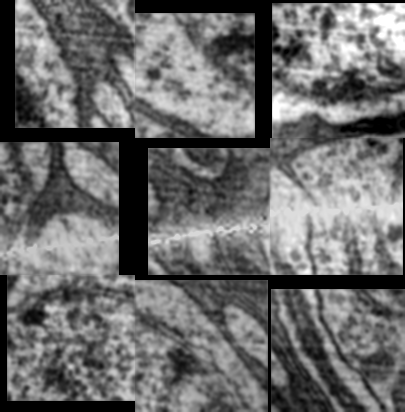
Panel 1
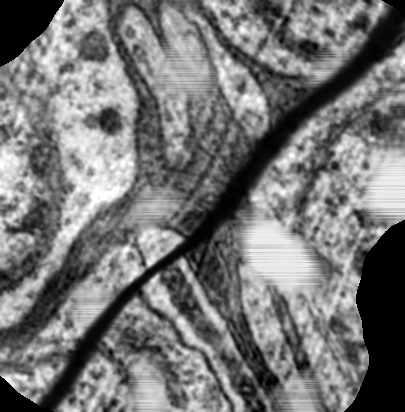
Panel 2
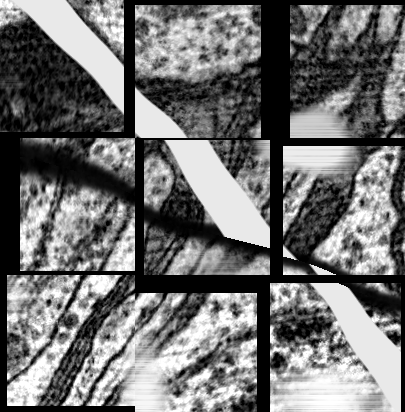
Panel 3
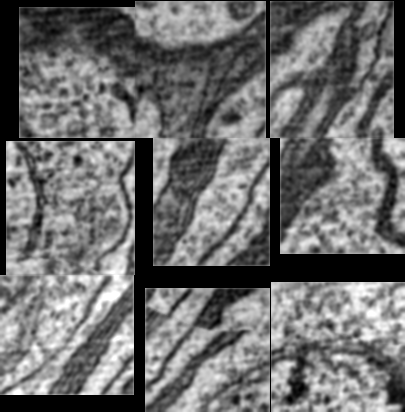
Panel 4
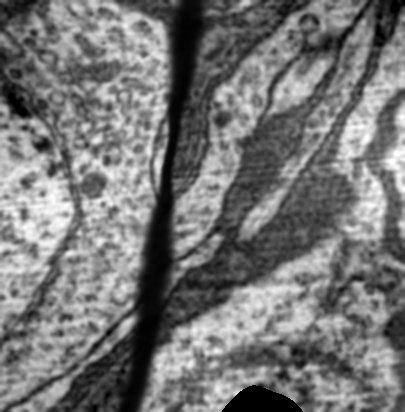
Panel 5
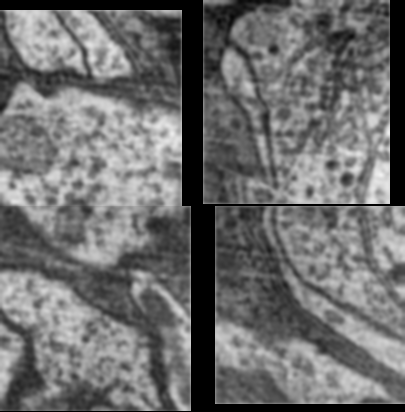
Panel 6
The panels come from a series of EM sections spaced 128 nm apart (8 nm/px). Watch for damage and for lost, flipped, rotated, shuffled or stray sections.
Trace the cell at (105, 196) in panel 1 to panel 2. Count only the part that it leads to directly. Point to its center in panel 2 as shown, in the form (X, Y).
(239, 87)

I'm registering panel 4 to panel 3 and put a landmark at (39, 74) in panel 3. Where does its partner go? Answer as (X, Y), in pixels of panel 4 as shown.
(74, 52)

